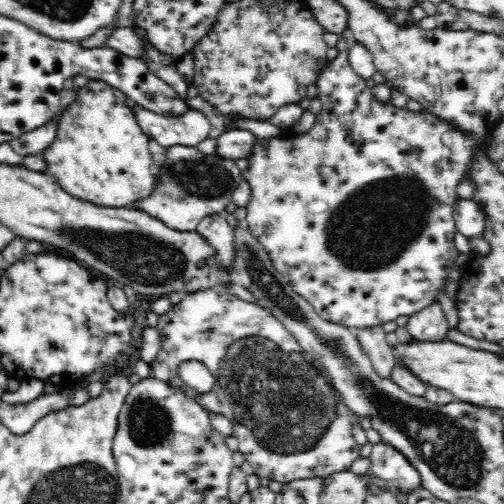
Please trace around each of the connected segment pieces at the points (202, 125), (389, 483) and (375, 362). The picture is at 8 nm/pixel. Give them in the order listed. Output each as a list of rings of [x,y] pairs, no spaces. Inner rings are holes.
[[[140,105],[133,106],[140,128],[150,139],[163,147],[182,145],[196,147],[210,134],[210,121],[196,109],[189,109],[182,116],[156,115]]]
[[[384,441],[372,445],[369,459],[370,472],[384,481],[387,490],[399,489],[408,494],[409,490],[421,486],[419,472],[399,450]]]
[[[371,327],[354,330],[354,336],[378,375],[384,379],[391,378],[391,372],[397,360],[392,352],[392,346],[386,341],[386,332],[383,328]]]

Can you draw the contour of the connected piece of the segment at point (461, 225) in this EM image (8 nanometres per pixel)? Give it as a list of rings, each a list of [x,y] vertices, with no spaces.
[[[459,198],[453,208],[453,217],[457,232],[467,239],[482,238],[486,228],[486,215],[481,206],[472,199]]]

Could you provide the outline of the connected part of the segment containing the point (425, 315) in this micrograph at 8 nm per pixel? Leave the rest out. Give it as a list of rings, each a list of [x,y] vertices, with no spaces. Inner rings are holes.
[[[438,301],[411,314],[405,327],[414,340],[428,343],[446,341],[450,330]]]

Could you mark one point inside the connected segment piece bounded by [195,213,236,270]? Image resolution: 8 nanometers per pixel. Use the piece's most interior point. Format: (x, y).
(214, 228)

